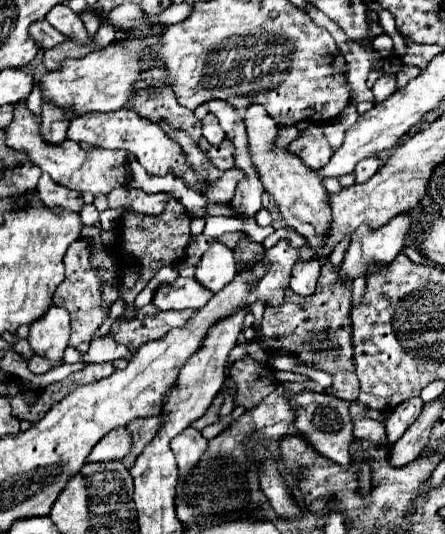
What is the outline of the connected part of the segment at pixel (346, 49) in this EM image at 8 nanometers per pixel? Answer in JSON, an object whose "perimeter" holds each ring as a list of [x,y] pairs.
{"perimeter":[[[335,24],[333,38],[335,38],[339,50],[343,52],[345,62],[347,62],[345,78],[347,78],[347,84],[351,88],[351,102],[357,104],[357,102],[363,102],[363,100],[373,100],[373,94],[367,88],[366,81],[370,70],[378,70],[383,67],[374,66],[374,60],[375,63],[381,61],[381,58],[378,57],[381,54],[377,54],[373,50],[363,50],[359,44],[349,40],[337,24]]]}

